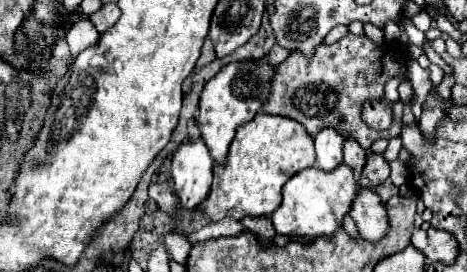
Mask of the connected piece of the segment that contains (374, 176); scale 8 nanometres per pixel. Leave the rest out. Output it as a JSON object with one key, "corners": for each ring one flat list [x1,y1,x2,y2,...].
{"corners":[[370,154,366,158,366,166,362,170,360,186,364,186,364,188,378,186,384,180,388,180,388,176,390,176,390,164,384,160,384,156,382,154]]}

